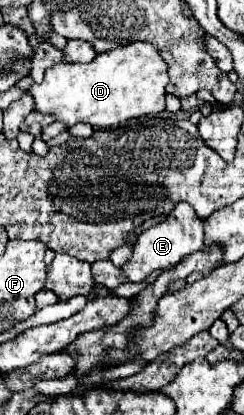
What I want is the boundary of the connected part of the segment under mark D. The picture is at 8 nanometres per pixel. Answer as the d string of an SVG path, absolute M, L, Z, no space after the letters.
M135 42L111 52L97 54L89 64L61 62L45 72L41 84L33 84L29 94L35 100L35 110L53 116L69 128L87 122L91 126L109 128L129 118L149 116L165 110L165 86L169 82L167 64L149 42Z

